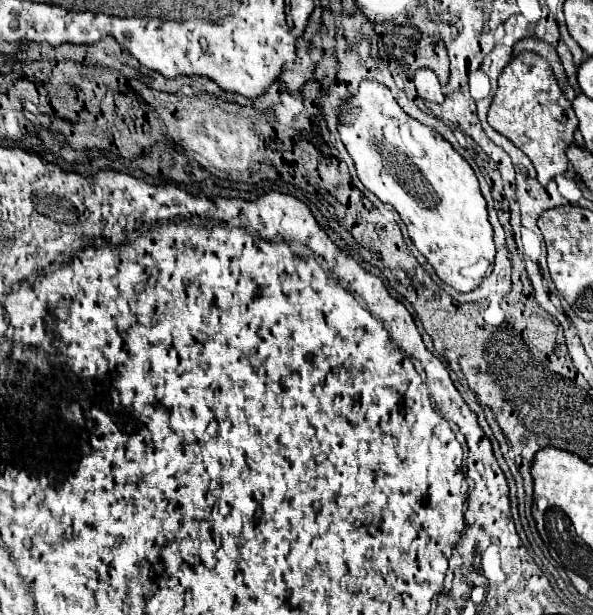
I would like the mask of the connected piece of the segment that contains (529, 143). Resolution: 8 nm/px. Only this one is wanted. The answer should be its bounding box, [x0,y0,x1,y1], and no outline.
[487,52,577,186]

